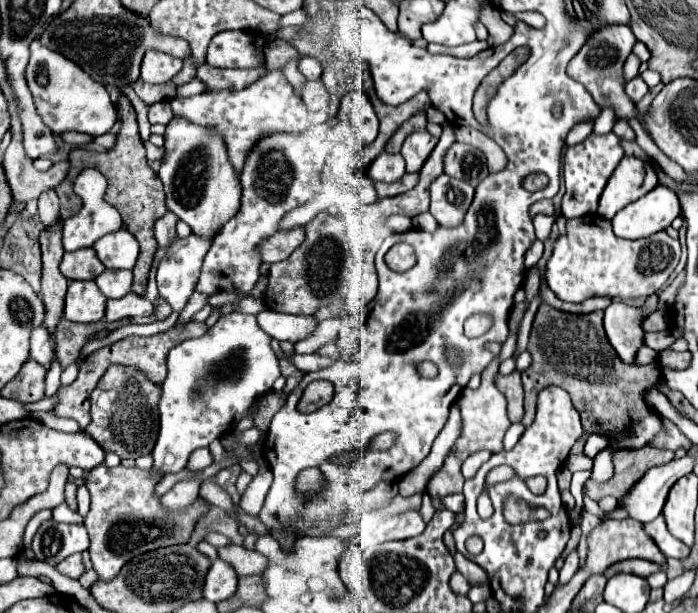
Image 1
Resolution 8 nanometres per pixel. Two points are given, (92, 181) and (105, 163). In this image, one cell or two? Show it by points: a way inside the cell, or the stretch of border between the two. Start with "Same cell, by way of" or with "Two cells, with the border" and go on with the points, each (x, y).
Two cells, with the border (74, 193), (74, 183), (76, 183), (77, 176), (84, 169), (94, 168), (101, 172), (107, 181), (104, 201), (119, 211), (124, 227)

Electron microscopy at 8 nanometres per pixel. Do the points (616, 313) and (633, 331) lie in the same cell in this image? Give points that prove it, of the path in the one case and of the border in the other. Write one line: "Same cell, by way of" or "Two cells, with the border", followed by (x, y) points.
Same cell, by way of (623, 324)

